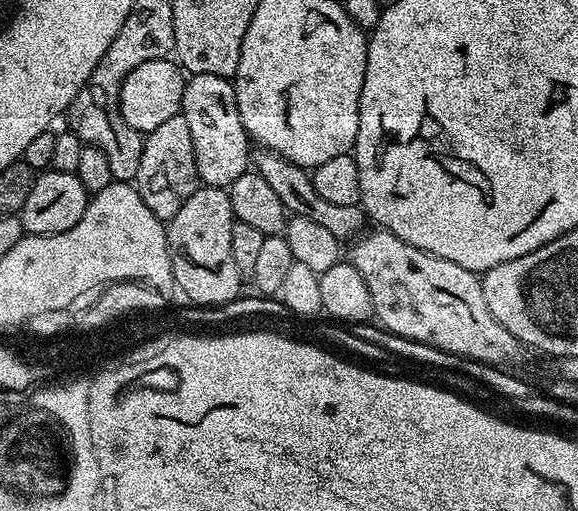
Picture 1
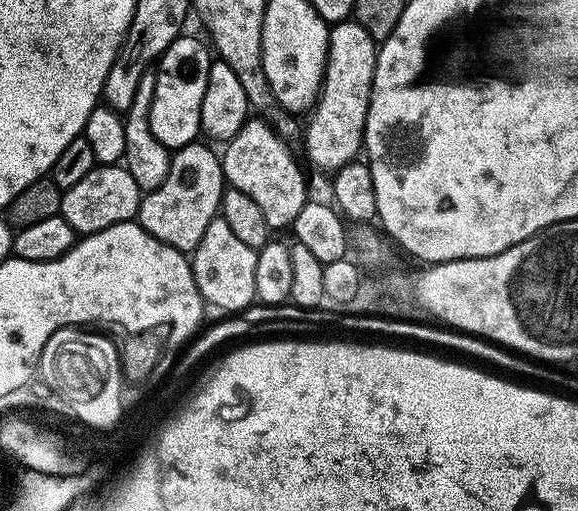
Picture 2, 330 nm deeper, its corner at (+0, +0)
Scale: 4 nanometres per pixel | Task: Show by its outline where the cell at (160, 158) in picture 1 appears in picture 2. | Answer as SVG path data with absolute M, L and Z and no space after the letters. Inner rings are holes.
M200 143L187 144L171 153L166 182L158 190L143 193L138 213L139 224L151 236L185 254L195 252L198 242L202 242L202 234L206 234L206 226L217 219L226 187L221 157L214 149L207 148L212 146Z

